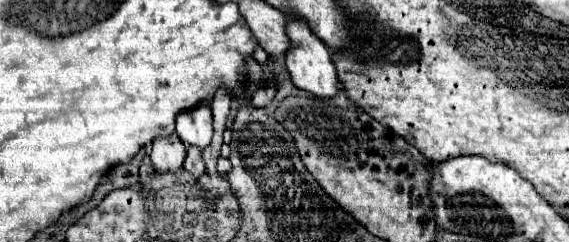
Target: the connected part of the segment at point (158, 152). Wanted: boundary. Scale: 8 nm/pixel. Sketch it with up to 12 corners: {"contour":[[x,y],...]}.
{"contour":[[178,135],[152,141],[156,173],[180,169],[186,147]]}

